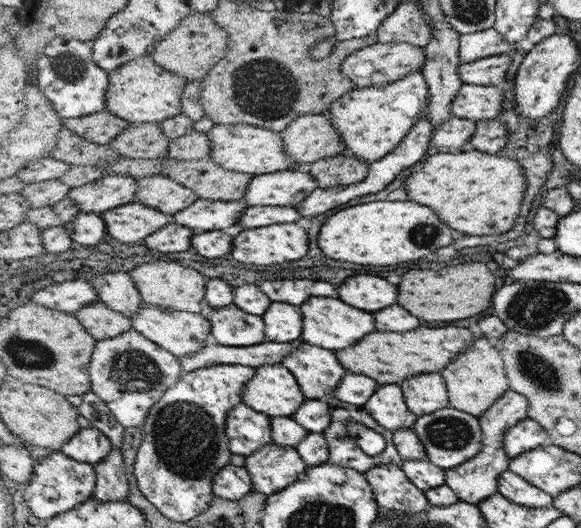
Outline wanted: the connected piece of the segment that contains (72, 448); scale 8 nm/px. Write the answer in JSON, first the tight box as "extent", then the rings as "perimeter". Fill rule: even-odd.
{"extent":[61,428,113,465],"perimeter":[[[83,428],[65,447],[61,449],[67,455],[82,461],[98,465],[105,461],[113,449],[113,441],[99,428]]]}

